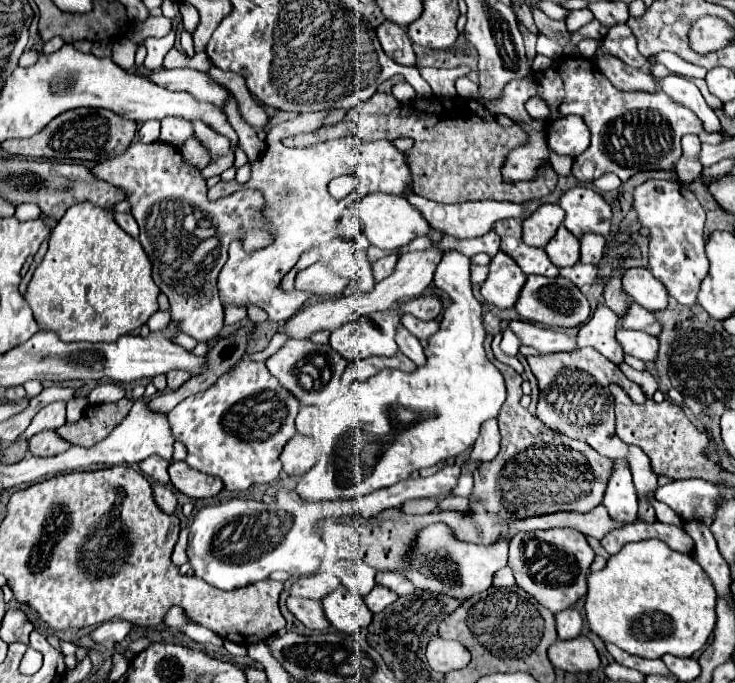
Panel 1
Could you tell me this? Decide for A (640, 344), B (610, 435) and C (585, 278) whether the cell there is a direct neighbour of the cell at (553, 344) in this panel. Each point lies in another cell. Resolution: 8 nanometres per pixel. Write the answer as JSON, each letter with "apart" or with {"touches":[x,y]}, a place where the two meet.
{"A":"apart","B":{"touches":[558,352]},"C":"apart"}

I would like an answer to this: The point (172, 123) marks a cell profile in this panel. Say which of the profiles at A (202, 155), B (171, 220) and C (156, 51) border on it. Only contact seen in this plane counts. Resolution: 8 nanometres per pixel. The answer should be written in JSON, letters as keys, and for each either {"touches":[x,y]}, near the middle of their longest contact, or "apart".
{"A":{"touches":[186,140]},"B":{"touches":[168,143]},"C":"apart"}

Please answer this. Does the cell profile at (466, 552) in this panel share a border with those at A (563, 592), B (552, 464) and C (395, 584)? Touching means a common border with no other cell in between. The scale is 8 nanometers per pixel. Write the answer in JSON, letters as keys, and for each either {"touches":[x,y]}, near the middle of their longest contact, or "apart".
{"A":{"touches":[508,553]},"B":{"touches":[466,541]},"C":{"touches":[409,578]}}

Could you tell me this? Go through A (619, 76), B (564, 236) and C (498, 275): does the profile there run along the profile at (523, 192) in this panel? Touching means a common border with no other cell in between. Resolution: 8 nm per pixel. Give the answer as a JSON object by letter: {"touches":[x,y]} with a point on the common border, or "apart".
{"A":"apart","B":"apart","C":"apart"}

